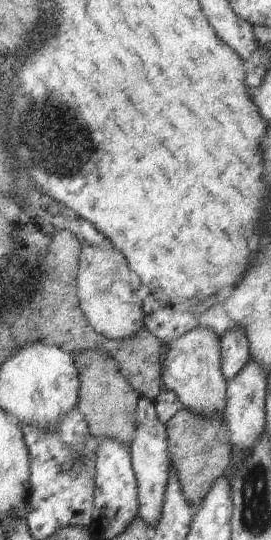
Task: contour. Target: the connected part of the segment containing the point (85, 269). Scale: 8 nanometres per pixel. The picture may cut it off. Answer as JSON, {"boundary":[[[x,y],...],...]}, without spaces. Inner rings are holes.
{"boundary":[[[84,244],[79,260],[77,291],[81,311],[91,327],[107,340],[134,338],[145,326],[143,301],[145,293],[136,290],[135,274],[131,271],[126,257],[116,248],[110,250]]]}

